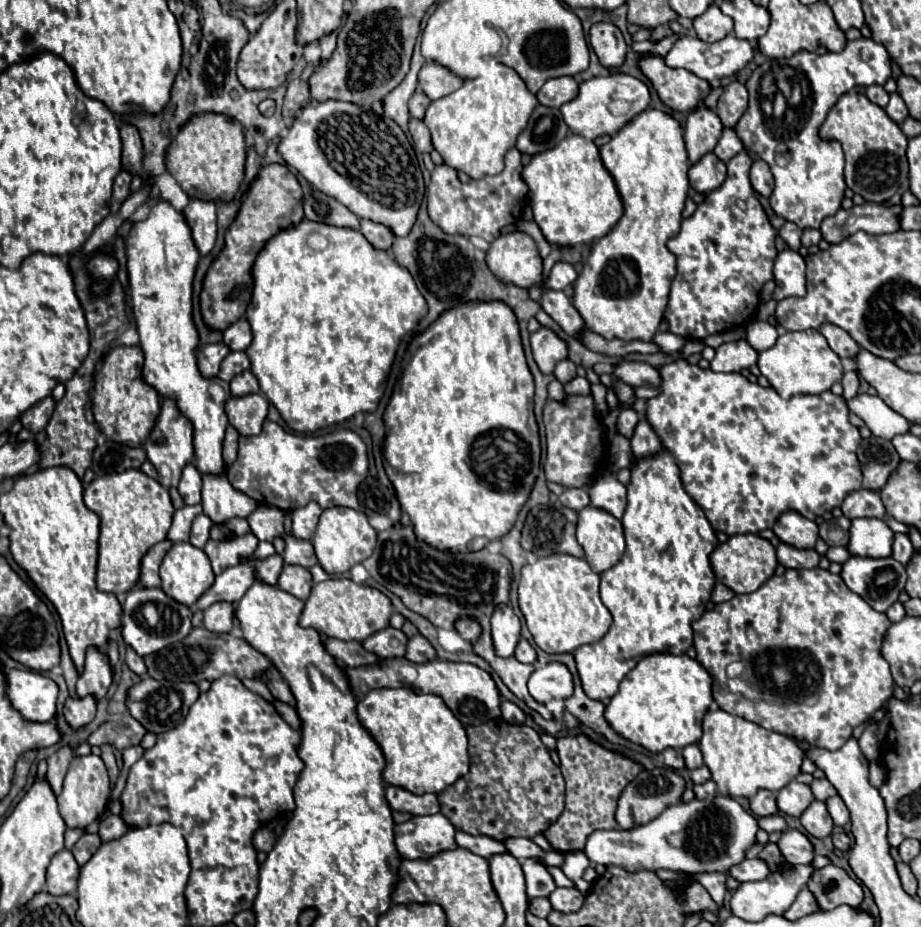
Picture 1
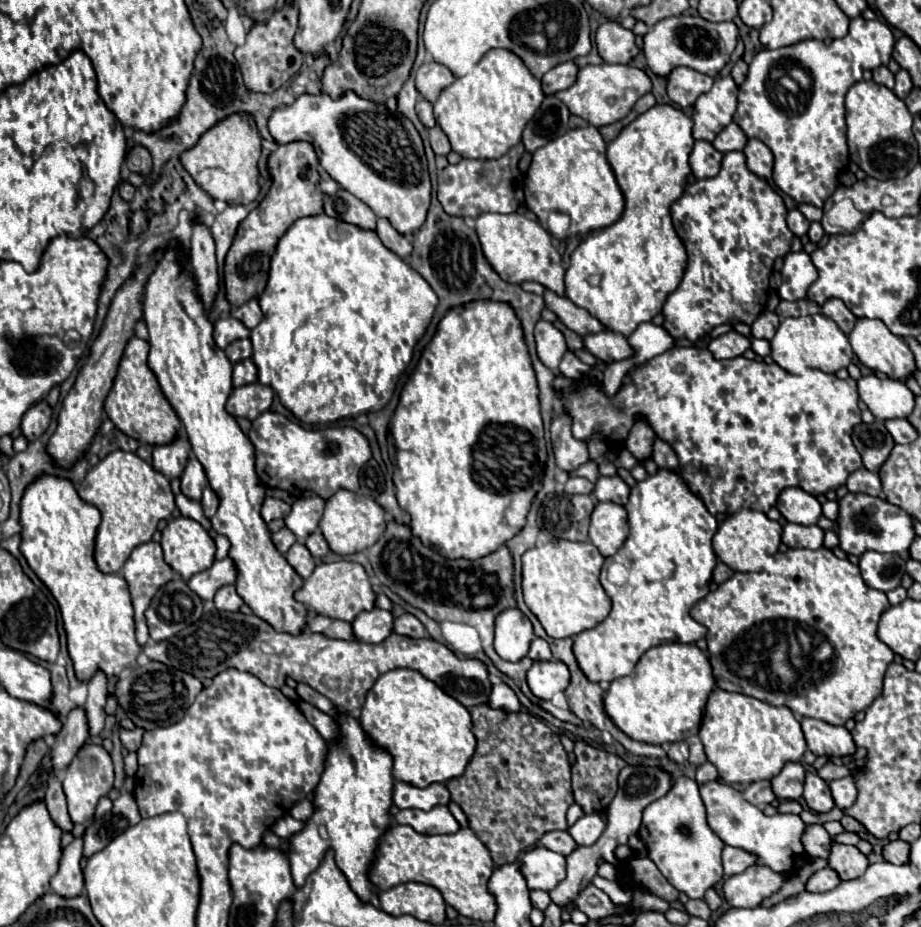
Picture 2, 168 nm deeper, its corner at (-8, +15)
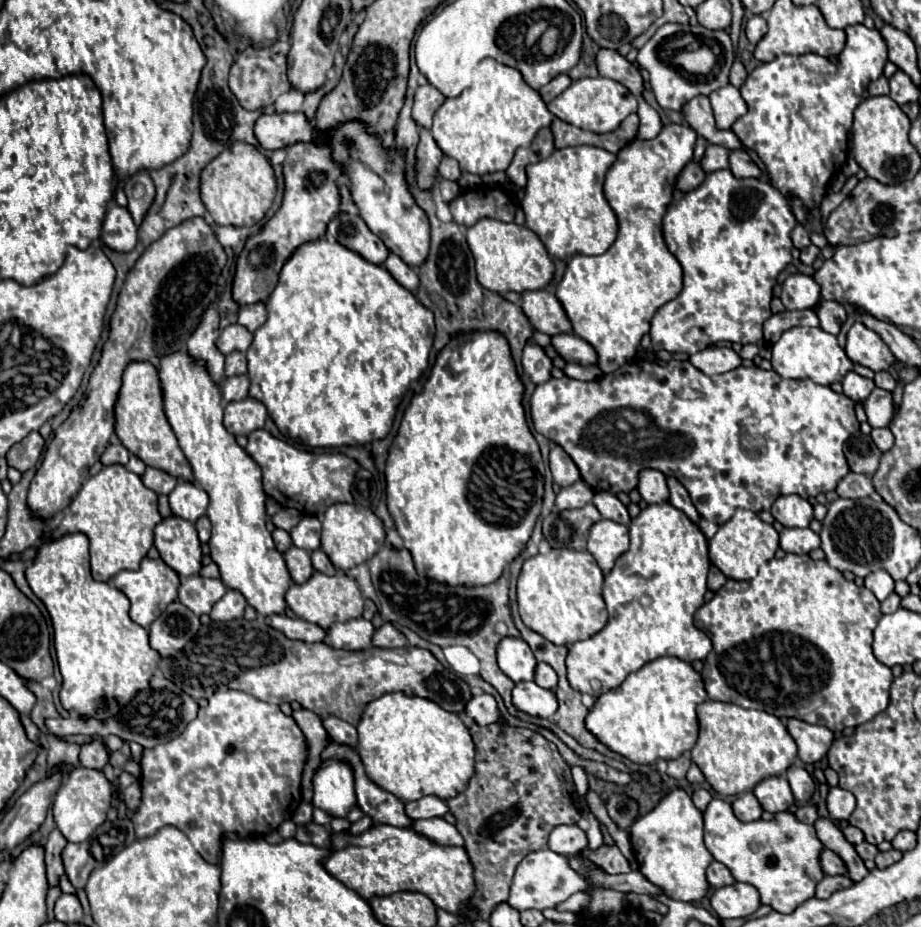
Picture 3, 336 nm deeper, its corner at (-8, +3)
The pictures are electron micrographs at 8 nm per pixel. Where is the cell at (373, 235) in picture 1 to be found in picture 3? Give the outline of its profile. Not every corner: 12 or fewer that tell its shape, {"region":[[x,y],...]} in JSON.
{"region":[[389,254],[385,268],[415,294],[419,276],[399,256]]}

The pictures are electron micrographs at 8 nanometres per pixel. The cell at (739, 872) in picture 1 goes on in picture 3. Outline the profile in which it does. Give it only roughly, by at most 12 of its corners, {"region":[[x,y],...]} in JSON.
{"region":[[711,862],[707,868],[707,882],[713,888],[735,882],[731,872]]}

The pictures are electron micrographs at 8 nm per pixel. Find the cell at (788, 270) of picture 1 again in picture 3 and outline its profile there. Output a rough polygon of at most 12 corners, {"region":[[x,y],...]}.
{"region":[[805,274],[783,282],[787,310],[815,308],[819,284]]}

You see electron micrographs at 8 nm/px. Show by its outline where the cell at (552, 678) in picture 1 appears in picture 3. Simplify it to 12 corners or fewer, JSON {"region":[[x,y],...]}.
{"region":[[519,682],[513,706],[529,716],[551,720],[557,698],[535,682]]}

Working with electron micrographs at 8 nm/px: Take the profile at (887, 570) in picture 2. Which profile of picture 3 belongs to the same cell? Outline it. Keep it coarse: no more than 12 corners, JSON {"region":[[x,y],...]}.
{"region":[[885,570],[865,578],[865,586],[877,600],[893,592],[893,578]]}

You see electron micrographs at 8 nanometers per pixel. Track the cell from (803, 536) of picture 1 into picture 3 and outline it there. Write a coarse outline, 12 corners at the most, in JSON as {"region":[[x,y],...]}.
{"region":[[799,494],[773,502],[771,514],[787,528],[807,528],[813,506]]}

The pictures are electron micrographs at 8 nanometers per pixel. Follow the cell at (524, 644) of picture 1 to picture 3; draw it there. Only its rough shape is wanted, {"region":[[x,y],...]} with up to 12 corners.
{"region":[[537,664],[535,684],[557,688],[557,674],[549,664]]}

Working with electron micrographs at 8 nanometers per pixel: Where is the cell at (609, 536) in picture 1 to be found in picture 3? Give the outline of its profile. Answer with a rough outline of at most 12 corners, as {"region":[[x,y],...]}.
{"region":[[591,526],[587,550],[607,574],[629,548],[629,528]]}

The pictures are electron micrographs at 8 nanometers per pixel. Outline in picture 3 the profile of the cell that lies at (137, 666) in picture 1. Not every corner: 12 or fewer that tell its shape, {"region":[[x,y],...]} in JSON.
{"region":[[161,558],[117,572],[131,620],[143,628],[177,600],[179,574]]}

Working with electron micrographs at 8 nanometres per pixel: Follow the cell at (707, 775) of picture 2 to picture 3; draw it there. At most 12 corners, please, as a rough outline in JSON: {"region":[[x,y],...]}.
{"region":[[705,788],[693,792],[693,804],[705,812],[711,794]]}

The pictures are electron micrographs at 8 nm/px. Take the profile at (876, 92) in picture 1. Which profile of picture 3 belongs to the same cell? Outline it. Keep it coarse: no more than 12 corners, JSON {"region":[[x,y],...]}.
{"region":[[879,76],[869,84],[871,96],[889,94],[889,82],[885,76]]}

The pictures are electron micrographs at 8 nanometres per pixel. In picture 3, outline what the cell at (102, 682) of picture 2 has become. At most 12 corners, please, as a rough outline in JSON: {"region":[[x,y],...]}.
{"region":[[101,740],[81,746],[81,766],[103,770],[109,756]]}

